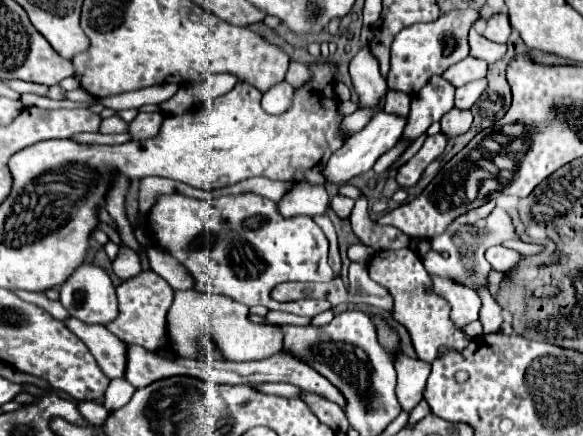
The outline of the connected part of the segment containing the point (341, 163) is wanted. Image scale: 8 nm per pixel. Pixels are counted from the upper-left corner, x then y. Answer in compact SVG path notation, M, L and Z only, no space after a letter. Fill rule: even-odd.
M384 112L376 114L376 116L366 124L366 128L362 128L362 130L356 132L356 134L352 134L352 136L344 142L344 146L332 154L332 158L328 160L328 164L326 164L324 170L322 170L326 184L342 186L342 184L350 182L352 178L356 178L358 174L368 172L368 170L374 166L374 162L376 162L384 152L388 152L390 148L396 146L396 142L398 142L400 136L402 136L404 124L406 124L406 120L400 118L400 116L392 116L392 114L384 114Z

